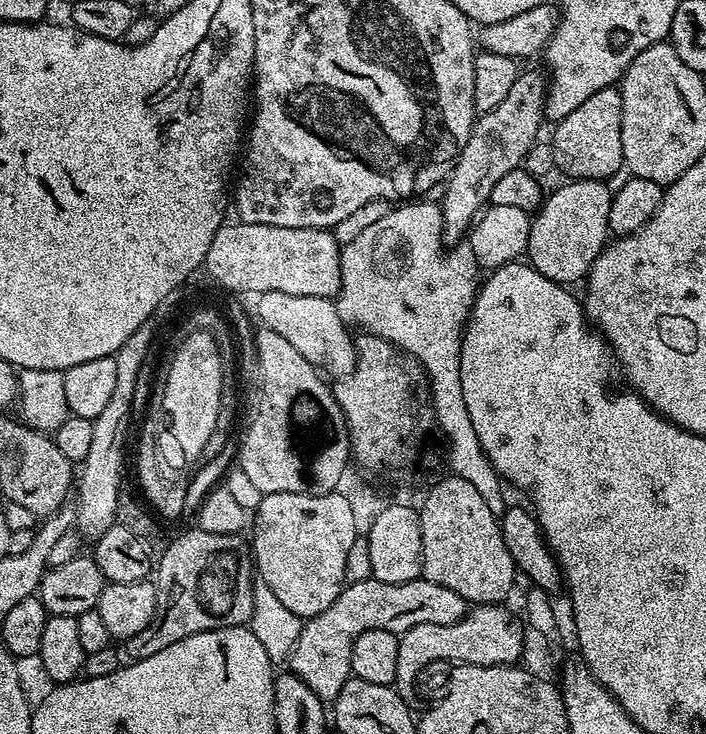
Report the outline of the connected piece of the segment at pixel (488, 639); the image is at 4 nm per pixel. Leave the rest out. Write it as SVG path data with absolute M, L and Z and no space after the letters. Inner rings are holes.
M478 604L450 626L423 624L403 633L398 646L396 693L406 699L410 695L412 680L416 680L416 672L420 672L420 664L428 664L428 660L436 660L436 656L445 656L452 664L515 665L523 654L526 632L521 621L516 621L506 609L504 604Z

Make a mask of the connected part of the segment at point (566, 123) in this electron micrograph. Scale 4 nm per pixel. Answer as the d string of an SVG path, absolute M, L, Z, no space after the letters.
M613 86L606 90L598 90L598 94L590 94L582 106L577 106L566 118L562 118L556 125L550 137L555 171L565 172L565 177L574 180L602 180L611 181L616 171L624 168L624 155L622 154L622 98L619 87Z

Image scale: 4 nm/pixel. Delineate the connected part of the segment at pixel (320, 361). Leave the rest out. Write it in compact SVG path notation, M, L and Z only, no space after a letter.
M282 290L261 292L255 297L259 323L265 328L282 334L306 362L332 378L349 376L356 369L356 345L353 333L339 317L335 303L329 298L314 298L302 294L282 294Z

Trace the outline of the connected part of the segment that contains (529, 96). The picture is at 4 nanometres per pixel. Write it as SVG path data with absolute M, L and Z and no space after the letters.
M521 71L514 86L510 86L506 98L502 98L494 110L477 115L470 138L466 138L466 146L462 146L456 165L448 173L442 188L444 201L440 200L438 205L444 219L445 241L459 241L489 203L490 190L494 190L494 185L505 174L510 174L510 170L523 165L526 154L537 143L540 123L545 123L544 97L547 94L548 86L543 71Z

